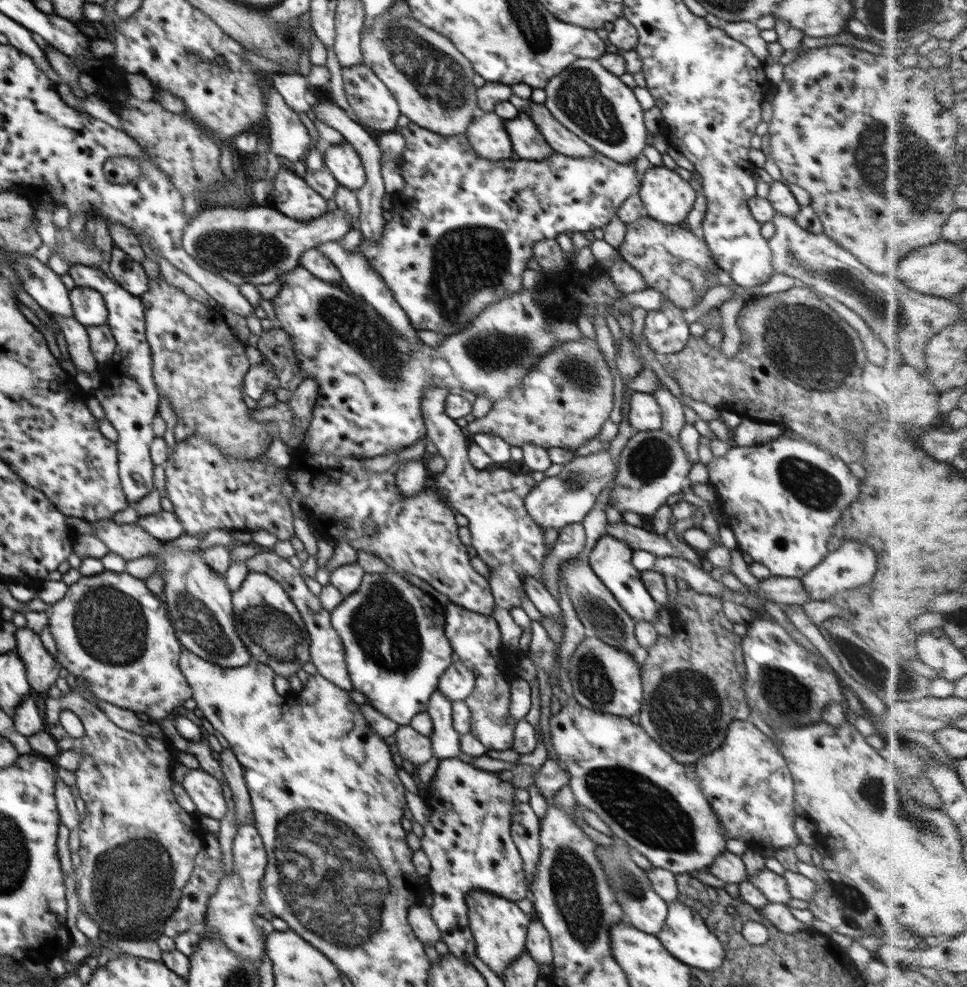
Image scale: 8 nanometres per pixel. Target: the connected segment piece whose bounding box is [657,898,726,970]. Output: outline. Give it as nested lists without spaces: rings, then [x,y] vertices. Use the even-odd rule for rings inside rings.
[[[677,898],[667,904],[667,917],[657,938],[671,956],[690,968],[716,970],[722,966],[726,956],[721,941],[710,932],[702,915]]]

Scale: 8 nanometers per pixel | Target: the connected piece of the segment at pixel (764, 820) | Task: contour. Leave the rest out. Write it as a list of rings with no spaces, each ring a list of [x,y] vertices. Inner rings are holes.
[[[735,720],[729,724],[724,743],[695,763],[696,776],[713,811],[722,824],[726,840],[740,838],[748,847],[780,849],[799,843],[795,831],[795,784],[786,761],[766,734],[751,720]]]

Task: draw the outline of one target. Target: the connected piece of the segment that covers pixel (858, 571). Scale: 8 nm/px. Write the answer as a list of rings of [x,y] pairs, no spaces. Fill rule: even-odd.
[[[844,540],[836,551],[829,552],[820,564],[800,579],[804,582],[804,589],[812,597],[812,601],[822,601],[838,592],[870,584],[876,570],[878,570],[876,553],[869,546],[863,542]]]

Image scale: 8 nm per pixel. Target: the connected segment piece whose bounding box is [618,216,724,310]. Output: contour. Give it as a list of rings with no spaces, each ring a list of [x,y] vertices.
[[[648,216],[640,217],[638,220],[626,225],[624,240],[618,250],[622,260],[642,274],[646,286],[662,292],[666,300],[672,301],[684,310],[698,304],[698,298],[703,294],[706,284],[709,284],[706,276],[711,276],[710,283],[722,282],[724,278],[719,266],[714,262],[710,248],[707,247],[704,239],[700,239],[692,231],[677,224],[664,224]]]

